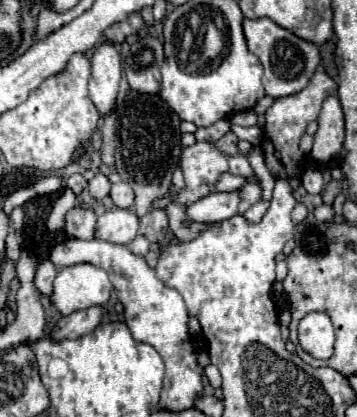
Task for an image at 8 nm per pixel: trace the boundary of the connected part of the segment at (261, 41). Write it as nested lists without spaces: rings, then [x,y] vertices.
[[[268,17],[244,19],[244,37],[246,37],[248,49],[264,65],[262,83],[264,83],[266,95],[270,95],[274,99],[294,95],[300,89],[304,89],[308,85],[308,81],[312,79],[312,73],[320,65],[320,53],[314,43],[308,43],[308,41],[296,37],[292,31],[280,27],[278,23],[274,23]]]

